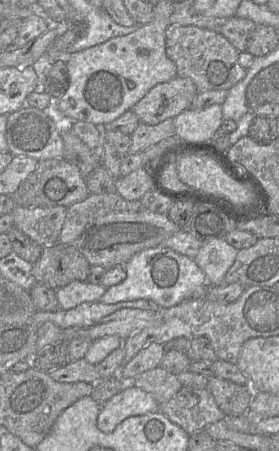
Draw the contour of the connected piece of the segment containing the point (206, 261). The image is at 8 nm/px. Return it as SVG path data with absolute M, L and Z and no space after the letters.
M217 238L201 243L198 254L193 259L205 273L208 286L222 285L227 271L236 259L238 250L225 239Z

